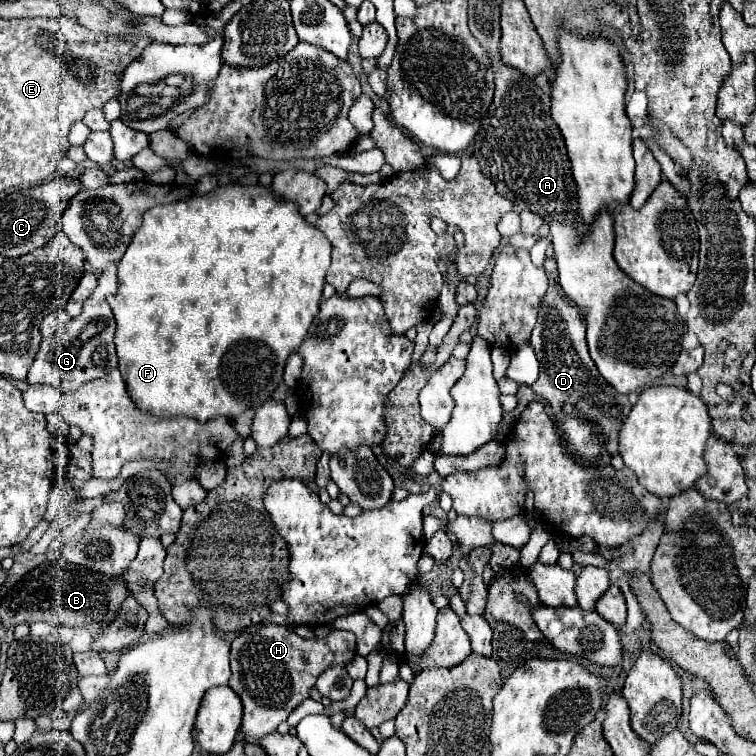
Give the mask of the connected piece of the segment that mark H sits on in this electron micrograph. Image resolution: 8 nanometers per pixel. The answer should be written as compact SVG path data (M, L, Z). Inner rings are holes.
M257 624L249 626L231 642L231 678L229 686L243 702L243 724L241 730L247 734L249 740L259 740L265 734L275 732L275 728L287 720L287 716L309 698L309 690L315 686L319 674L331 666L345 666L355 658L355 634L345 630L333 630L327 638L313 638L305 640L297 636L289 626L279 624Z

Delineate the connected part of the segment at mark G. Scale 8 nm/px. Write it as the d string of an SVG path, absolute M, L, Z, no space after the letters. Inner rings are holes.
M117 264L107 266L107 270L101 272L99 284L93 290L93 294L85 300L83 312L77 318L71 318L65 326L61 326L51 338L41 340L41 348L29 368L29 380L33 384L49 384L61 392L75 390L83 382L103 378L113 368L117 368L117 352L113 344L115 336L115 320L113 312L107 304L107 294L115 292L117 288ZM87 324L95 324L95 334L91 338L81 338Z

